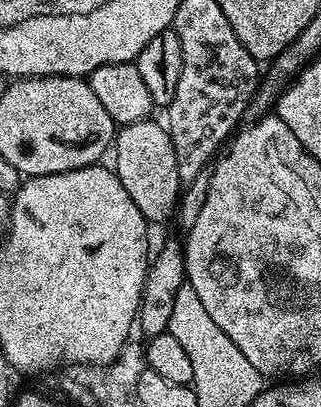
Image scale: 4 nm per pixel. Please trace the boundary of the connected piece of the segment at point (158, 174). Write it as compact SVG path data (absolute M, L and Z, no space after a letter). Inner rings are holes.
M155 119L133 121L116 132L113 142L113 168L121 179L121 187L129 191L129 199L137 203L144 221L154 223L169 218L180 203L181 182L177 175L177 155L173 151L171 134Z

